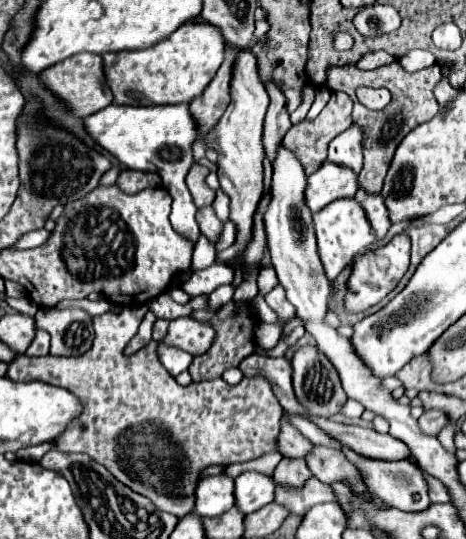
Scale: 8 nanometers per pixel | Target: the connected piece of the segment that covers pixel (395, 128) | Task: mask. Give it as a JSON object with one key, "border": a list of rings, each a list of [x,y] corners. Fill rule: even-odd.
{"border":[[[392,63],[386,67],[378,67],[374,71],[362,71],[356,65],[336,65],[330,67],[326,71],[326,87],[332,91],[344,91],[354,99],[354,113],[352,119],[356,125],[360,125],[364,139],[362,139],[362,149],[364,149],[364,167],[358,175],[358,185],[360,189],[368,191],[368,193],[380,193],[382,191],[382,181],[386,177],[386,171],[390,167],[390,161],[394,157],[396,147],[400,145],[400,141],[416,127],[422,125],[426,121],[430,121],[432,117],[436,117],[436,113],[440,111],[440,105],[434,97],[434,87],[442,81],[442,67],[430,65],[422,71],[416,73],[408,73],[402,69],[400,63]],[[360,85],[366,87],[388,87],[392,91],[392,101],[390,105],[386,105],[386,109],[382,111],[370,111],[366,109],[358,99],[356,99],[356,89]]]}

